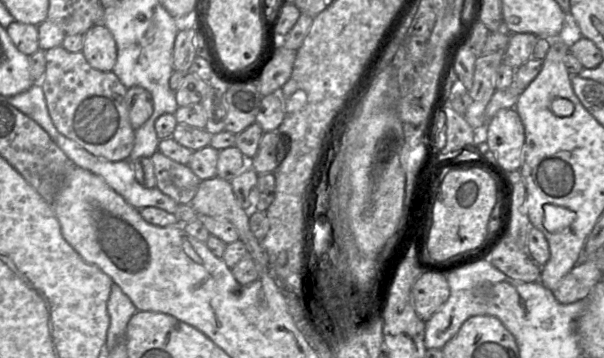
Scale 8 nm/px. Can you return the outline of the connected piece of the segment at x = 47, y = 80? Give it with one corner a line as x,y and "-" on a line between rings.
62,46
45,51
45,61
46,69
40,85
58,132
93,156
111,162
128,160
135,131
126,108
127,88
114,72
96,70
88,64
82,52
71,53

